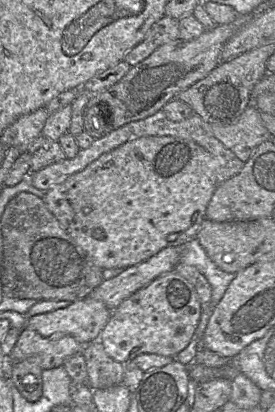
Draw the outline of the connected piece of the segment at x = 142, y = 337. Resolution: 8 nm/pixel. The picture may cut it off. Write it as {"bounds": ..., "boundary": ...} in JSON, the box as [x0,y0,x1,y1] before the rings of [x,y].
{"bounds":[98,269,202,364],"boundary":[[[173,269],[139,289],[111,312],[98,341],[113,360],[125,364],[141,354],[175,357],[194,336],[202,312],[193,285]]]}

